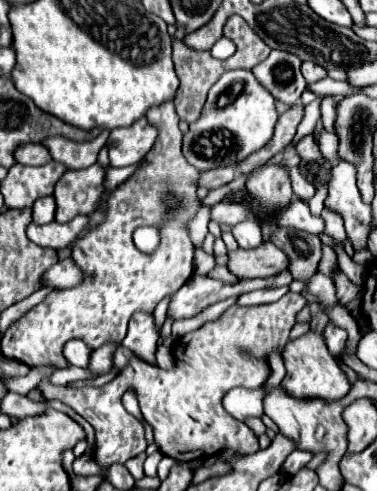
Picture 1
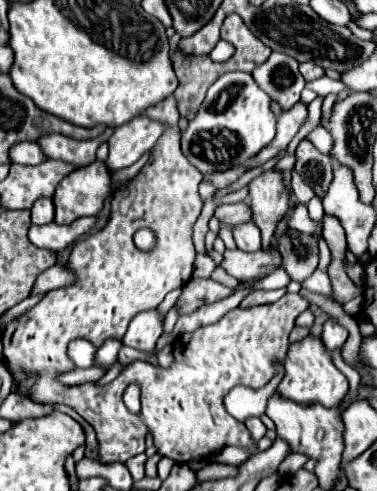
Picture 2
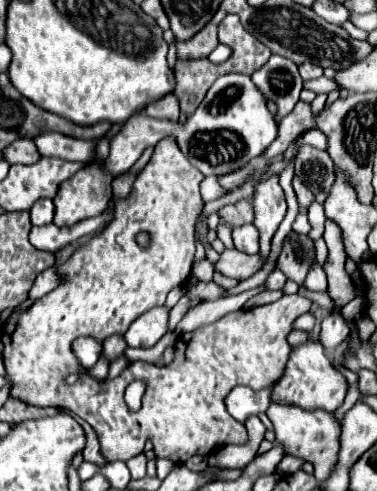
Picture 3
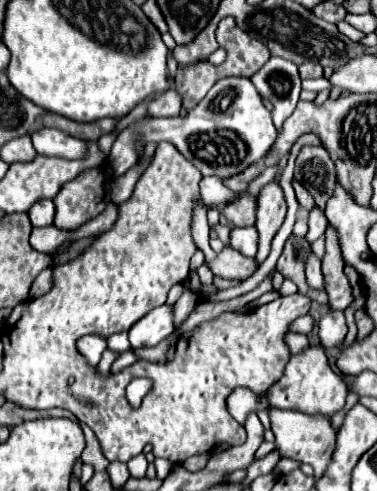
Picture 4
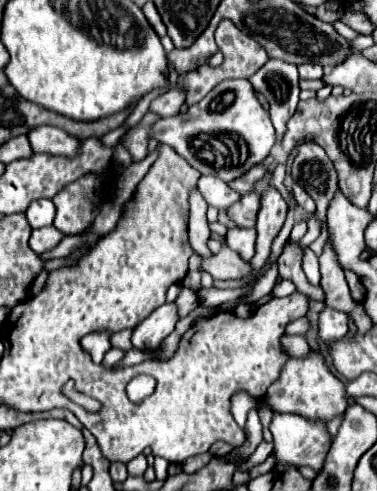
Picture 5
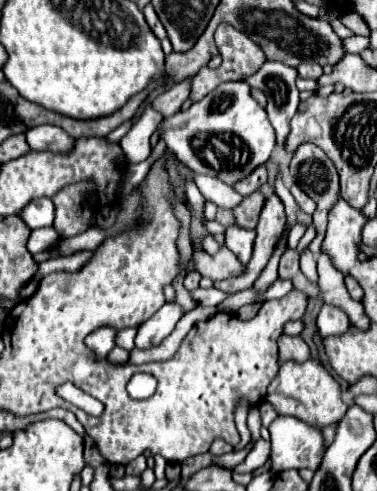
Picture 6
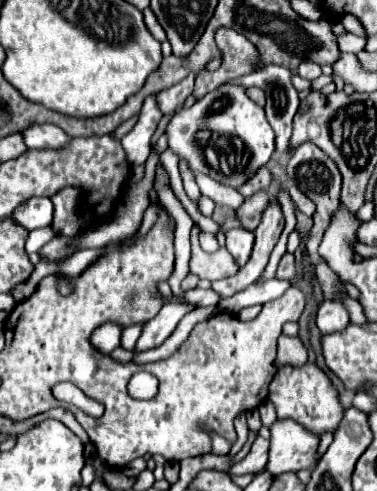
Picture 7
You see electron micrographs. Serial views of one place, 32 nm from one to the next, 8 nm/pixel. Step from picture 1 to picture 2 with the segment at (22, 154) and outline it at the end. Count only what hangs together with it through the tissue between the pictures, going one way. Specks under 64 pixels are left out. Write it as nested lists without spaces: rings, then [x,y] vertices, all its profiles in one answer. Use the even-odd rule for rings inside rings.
[[[18,142],[10,148],[8,152],[10,162],[20,162],[20,164],[40,164],[46,156],[40,152],[40,146],[36,142]]]

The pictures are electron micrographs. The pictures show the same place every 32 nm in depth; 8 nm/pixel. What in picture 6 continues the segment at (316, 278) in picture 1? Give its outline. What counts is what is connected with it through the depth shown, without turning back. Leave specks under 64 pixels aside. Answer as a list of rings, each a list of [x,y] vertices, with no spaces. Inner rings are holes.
[[[306,248],[300,256],[300,270],[304,272],[304,276],[316,284],[316,260],[312,256],[312,252]]]

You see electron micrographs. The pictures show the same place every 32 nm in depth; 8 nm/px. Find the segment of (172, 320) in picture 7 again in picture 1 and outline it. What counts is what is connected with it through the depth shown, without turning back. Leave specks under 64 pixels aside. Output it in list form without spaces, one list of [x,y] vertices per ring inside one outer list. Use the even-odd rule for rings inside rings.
[[[136,312],[128,324],[128,334],[122,340],[122,344],[128,346],[132,352],[136,352],[142,360],[154,364],[158,336],[160,336],[160,332],[154,324],[154,314],[152,312]]]

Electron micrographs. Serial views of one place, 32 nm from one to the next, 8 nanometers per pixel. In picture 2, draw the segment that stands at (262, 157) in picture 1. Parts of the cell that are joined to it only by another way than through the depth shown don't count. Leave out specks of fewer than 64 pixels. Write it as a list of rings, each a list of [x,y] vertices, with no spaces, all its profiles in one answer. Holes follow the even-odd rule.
[[[298,102],[292,110],[288,110],[284,116],[280,116],[276,138],[268,144],[268,148],[264,148],[258,156],[254,156],[254,160],[268,162],[274,156],[278,156],[280,152],[284,152],[299,128],[306,122],[306,118],[308,118],[308,106],[304,102]]]

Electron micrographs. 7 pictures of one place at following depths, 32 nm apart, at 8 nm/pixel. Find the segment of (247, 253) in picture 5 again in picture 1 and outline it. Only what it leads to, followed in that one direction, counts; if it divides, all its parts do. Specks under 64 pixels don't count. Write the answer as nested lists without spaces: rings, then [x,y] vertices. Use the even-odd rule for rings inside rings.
[[[248,218],[240,224],[236,224],[232,228],[232,234],[234,234],[240,248],[248,250],[248,248],[258,248],[262,244],[262,232],[260,232],[260,226],[256,224],[254,218]]]

